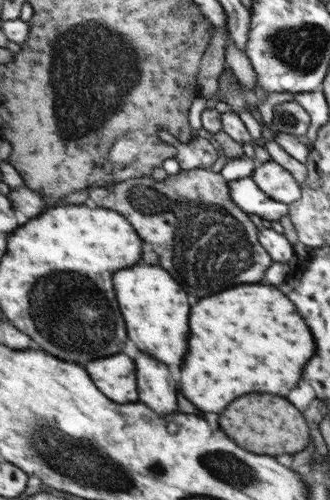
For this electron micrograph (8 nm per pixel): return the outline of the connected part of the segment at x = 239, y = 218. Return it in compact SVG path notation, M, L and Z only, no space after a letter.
M209 168L180 169L177 174L168 175L160 181L150 176L130 178L110 184L108 188L92 188L88 190L88 206L102 206L108 210L118 210L128 218L128 222L135 228L137 235L150 244L152 250L158 254L158 264L164 270L172 270L176 274L176 282L188 290L188 296L202 298L226 288L234 288L238 284L258 282L272 260L268 253L260 246L258 232L247 214L230 201L227 181Z

